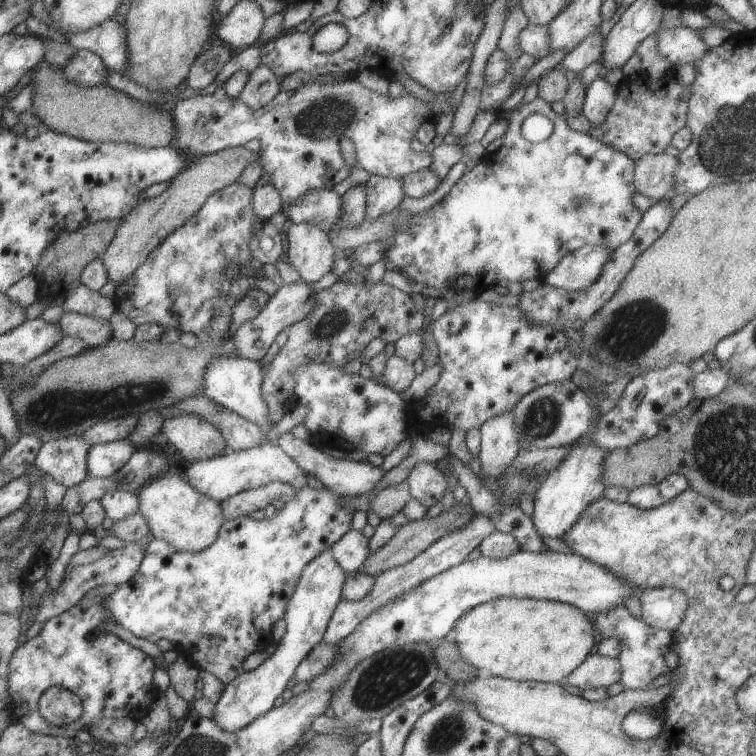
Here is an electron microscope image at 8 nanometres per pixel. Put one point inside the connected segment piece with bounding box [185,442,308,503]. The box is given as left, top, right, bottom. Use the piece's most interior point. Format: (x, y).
(218, 478)

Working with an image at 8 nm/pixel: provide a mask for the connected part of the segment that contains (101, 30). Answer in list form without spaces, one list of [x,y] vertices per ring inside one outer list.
[[[113,17],[99,26],[93,26],[83,32],[67,32],[64,37],[73,48],[88,50],[97,54],[107,69],[125,74],[127,72],[127,48],[125,48],[126,28],[117,24]]]

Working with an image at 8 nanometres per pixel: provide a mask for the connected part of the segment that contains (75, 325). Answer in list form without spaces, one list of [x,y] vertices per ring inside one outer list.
[[[64,312],[56,324],[59,324],[61,334],[81,338],[87,348],[100,346],[113,338],[111,324],[103,318]]]

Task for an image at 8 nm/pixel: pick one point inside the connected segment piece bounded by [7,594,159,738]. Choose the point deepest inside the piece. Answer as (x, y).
(112, 679)

